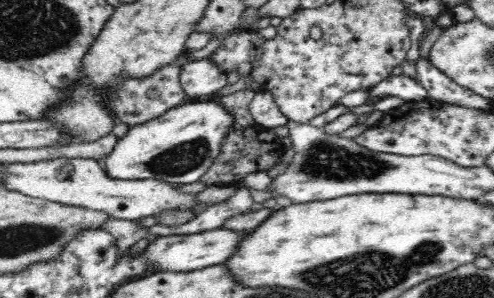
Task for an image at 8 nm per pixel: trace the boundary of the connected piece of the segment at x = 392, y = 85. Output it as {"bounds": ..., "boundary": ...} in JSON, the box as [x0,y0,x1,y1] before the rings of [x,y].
{"bounds":[371,73,429,101],"boundary":[[[405,73],[397,76],[389,75],[384,81],[372,87],[371,98],[396,97],[407,101],[421,101],[429,97],[429,93],[422,91],[422,86],[416,78]]]}

